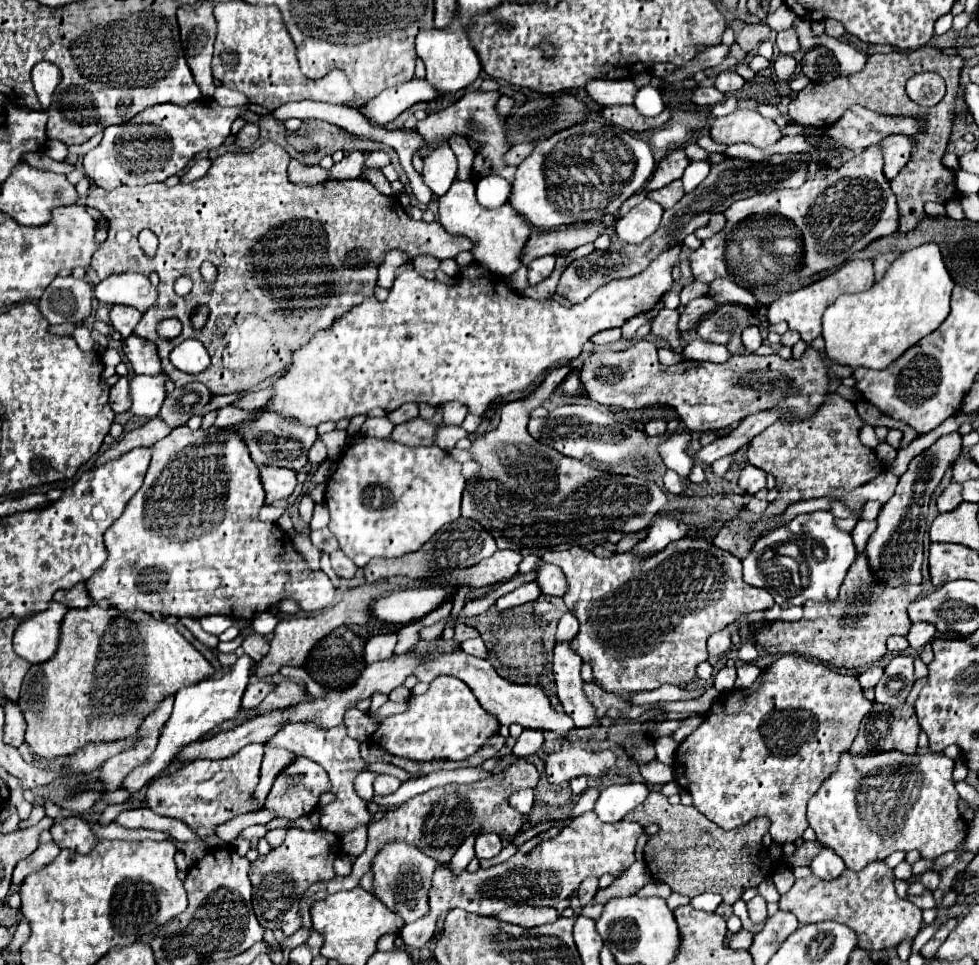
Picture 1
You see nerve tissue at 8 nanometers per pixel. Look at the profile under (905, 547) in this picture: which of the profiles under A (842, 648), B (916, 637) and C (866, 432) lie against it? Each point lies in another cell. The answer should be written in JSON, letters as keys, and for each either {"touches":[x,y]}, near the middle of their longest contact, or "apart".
{"A":{"touches":[882,579]},"B":"apart","C":"apart"}

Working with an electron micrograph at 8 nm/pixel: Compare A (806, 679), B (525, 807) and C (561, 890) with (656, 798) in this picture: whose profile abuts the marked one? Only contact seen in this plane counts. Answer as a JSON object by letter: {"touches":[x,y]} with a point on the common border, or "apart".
{"A":{"touches":[737,826]},"B":"apart","C":{"touches":[634,821]}}

